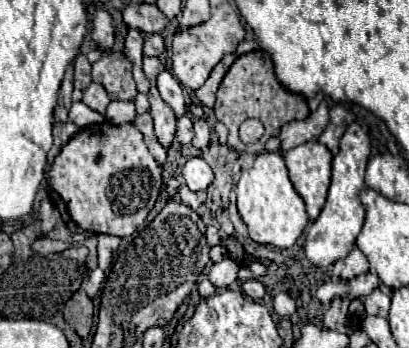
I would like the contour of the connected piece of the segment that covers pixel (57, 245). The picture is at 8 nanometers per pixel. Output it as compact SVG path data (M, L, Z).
M39 238L33 244L33 250L39 254L53 254L53 252L63 252L67 250L67 242L57 242L57 240L49 240L49 238Z

